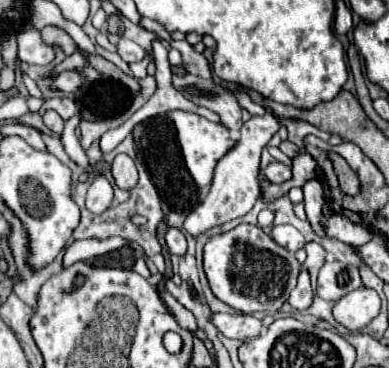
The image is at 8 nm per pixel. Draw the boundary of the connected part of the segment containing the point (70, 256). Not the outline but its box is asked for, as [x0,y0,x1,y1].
[63,236,125,266]

